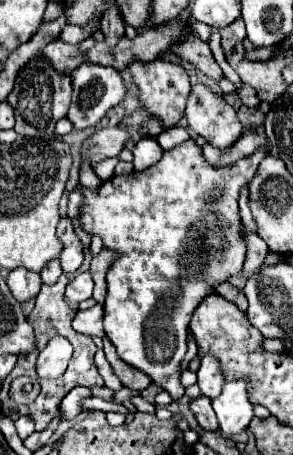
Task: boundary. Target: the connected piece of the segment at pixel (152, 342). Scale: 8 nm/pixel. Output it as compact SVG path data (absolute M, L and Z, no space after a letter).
M189 138L187 142L181 142L179 146L175 146L171 152L163 152L163 158L149 166L147 170L143 172L131 172L127 176L113 176L109 178L107 182L101 182L97 190L91 190L91 188L85 188L85 186L77 186L83 194L83 206L79 208L79 222L83 226L83 230L87 234L95 234L103 240L103 244L111 250L117 250L121 256L115 260L115 264L109 268L107 272L107 300L105 300L105 318L103 318L103 326L105 326L105 336L111 338L113 346L117 348L117 354L121 360L125 360L127 364L139 368L141 372L149 374L153 378L153 382L157 386L161 386L163 390L167 390L173 398L173 402L177 402L185 388L179 384L179 364L181 360L185 358L185 352L187 352L187 334L189 334L189 320L193 316L193 312L197 310L197 306L203 302L203 298L207 294L213 294L215 288L223 282L227 282L233 274L239 274L243 270L243 264L245 264L245 242L241 238L241 216L239 216L239 206L237 206L237 200L239 200L239 190L243 186L247 186L253 178L253 174L257 172L257 166L259 162L269 154L269 150L259 150L257 154L251 154L249 158L243 158L243 160L237 160L229 166L223 166L223 168L213 168L205 158L203 158L202 149L197 146L197 142L194 139Z

